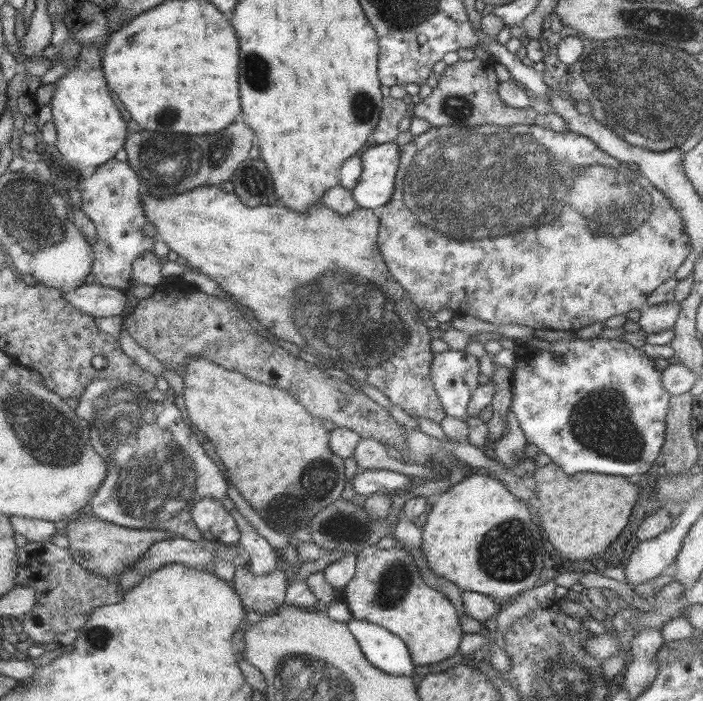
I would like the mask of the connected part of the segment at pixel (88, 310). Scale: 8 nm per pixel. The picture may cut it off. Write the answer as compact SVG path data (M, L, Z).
M95 282L78 286L71 292L63 292L61 297L79 312L94 318L117 316L125 308L124 292Z

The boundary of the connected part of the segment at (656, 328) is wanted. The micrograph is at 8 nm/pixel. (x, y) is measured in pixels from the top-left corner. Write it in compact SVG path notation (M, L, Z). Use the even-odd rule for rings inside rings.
M669 301L646 306L640 310L637 324L645 334L655 334L671 329L679 314L679 302Z

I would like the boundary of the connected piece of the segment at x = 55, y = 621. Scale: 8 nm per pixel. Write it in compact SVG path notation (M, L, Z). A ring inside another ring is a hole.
M51 541L26 542L24 546L18 548L14 582L16 587L29 587L35 591L35 608L19 619L25 633L36 644L42 644L51 639L60 646L71 645L77 639L77 628L85 624L85 620L93 609L118 604L126 594L126 591L123 591L114 580L85 571L81 565L71 559L66 548L57 547Z

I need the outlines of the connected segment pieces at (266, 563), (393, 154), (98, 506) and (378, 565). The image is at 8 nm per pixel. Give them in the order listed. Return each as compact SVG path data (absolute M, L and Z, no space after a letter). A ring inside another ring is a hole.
M235 508L228 509L233 517L237 529L239 529L239 540L237 543L243 546L247 552L248 567L252 576L271 573L276 569L277 559L275 559L273 547L270 547L267 541L259 535L255 529L247 522L244 516L239 514Z
M393 141L369 147L361 154L361 172L350 190L357 206L378 211L389 202L399 154Z
M98 379L92 381L87 387L83 388L83 392L81 392L81 396L79 396L79 398L63 399L69 408L74 409L74 413L77 418L83 418L83 420L86 420L87 424L89 424L87 436L89 443L91 443L91 448L95 453L97 453L97 455L101 456L103 461L105 461L105 478L103 479L103 482L101 482L101 486L97 488L97 492L93 494L93 498L89 500L87 511L105 522L115 524L120 527L130 529L161 529L161 531L169 531L173 533L173 536L181 536L190 541L199 540L199 530L195 528L195 524L191 518L191 507L193 507L199 499L205 497L222 502L222 499L227 496L223 474L221 474L221 472L217 470L217 466L215 466L215 464L205 456L205 450L197 444L195 435L189 429L189 425L183 422L181 411L161 412L161 404L152 401L146 394L147 392L141 390L139 386L125 386L120 383Z
M369 545L353 555L356 557L354 576L347 582L340 595L351 613L351 619L377 624L397 636L406 645L413 664L419 666L441 662L458 652L463 633L455 608L440 592L433 591L421 581L418 569L405 549L399 549L397 546L379 549L375 545Z

